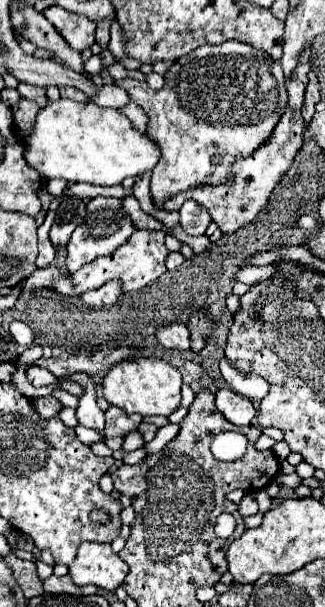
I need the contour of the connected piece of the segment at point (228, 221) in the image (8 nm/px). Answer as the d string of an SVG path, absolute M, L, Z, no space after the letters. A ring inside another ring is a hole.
M309 48L305 56L301 56L301 64L297 66L297 76L293 80L287 80L287 92L289 92L289 104L285 114L281 116L273 140L269 144L263 144L253 152L253 156L239 160L239 164L233 166L233 184L221 184L217 188L195 188L193 192L185 192L185 196L177 196L177 200L171 200L169 212L179 210L181 204L189 198L203 202L203 206L209 210L213 222L219 226L223 234L233 234L243 226L249 226L257 220L257 214L269 204L269 196L275 190L275 186L281 182L289 166L293 164L293 158L303 146L303 132L305 132L305 120L301 116L301 106L303 106L303 94L307 86L307 72L309 72Z

